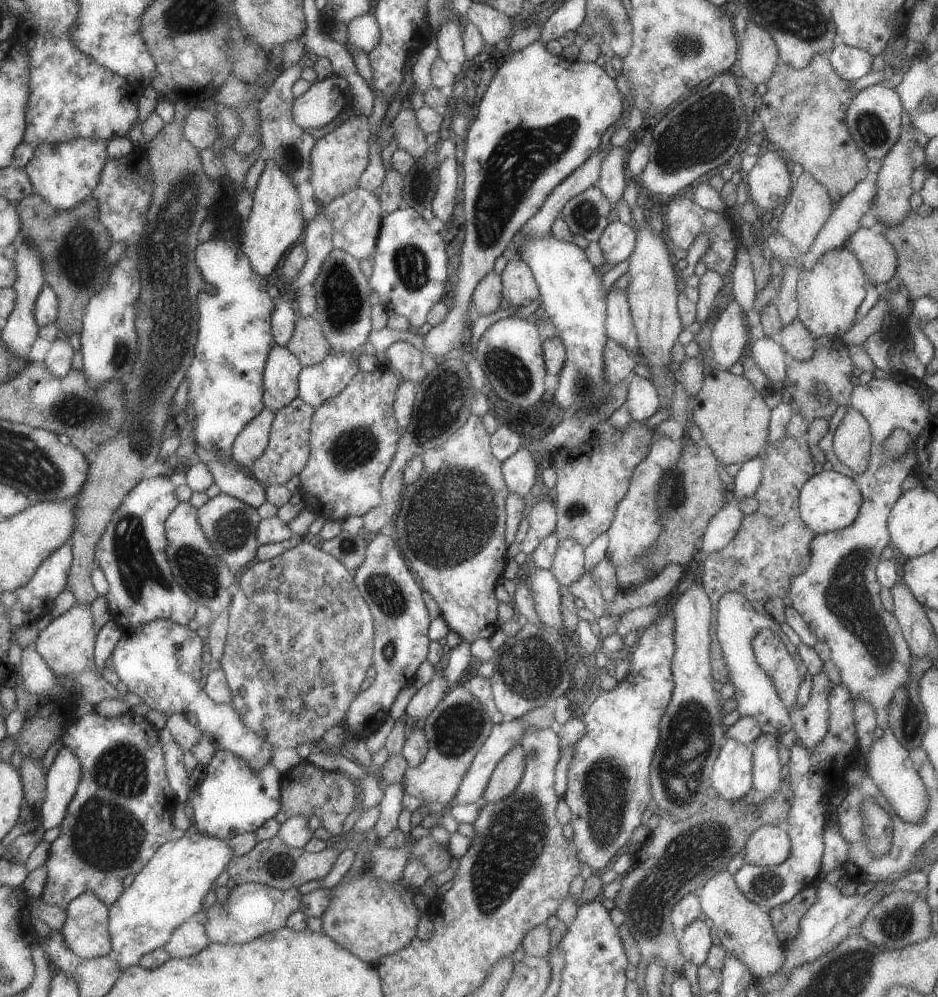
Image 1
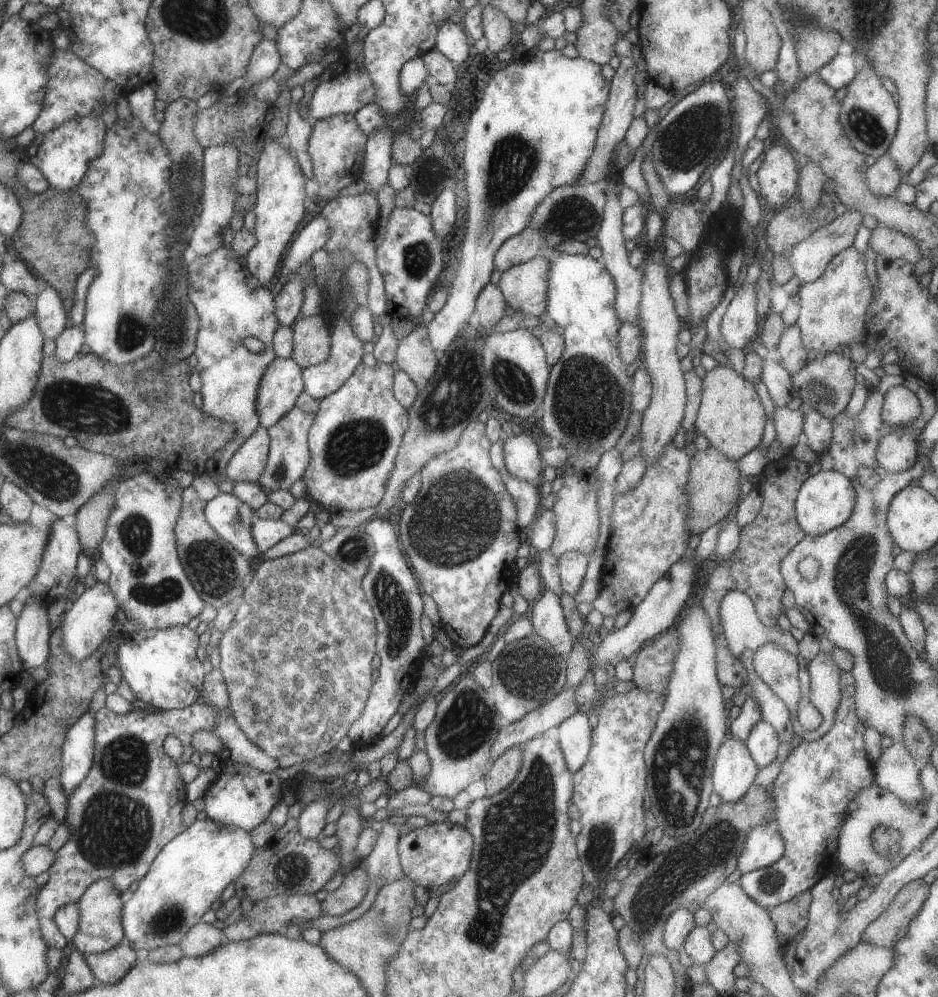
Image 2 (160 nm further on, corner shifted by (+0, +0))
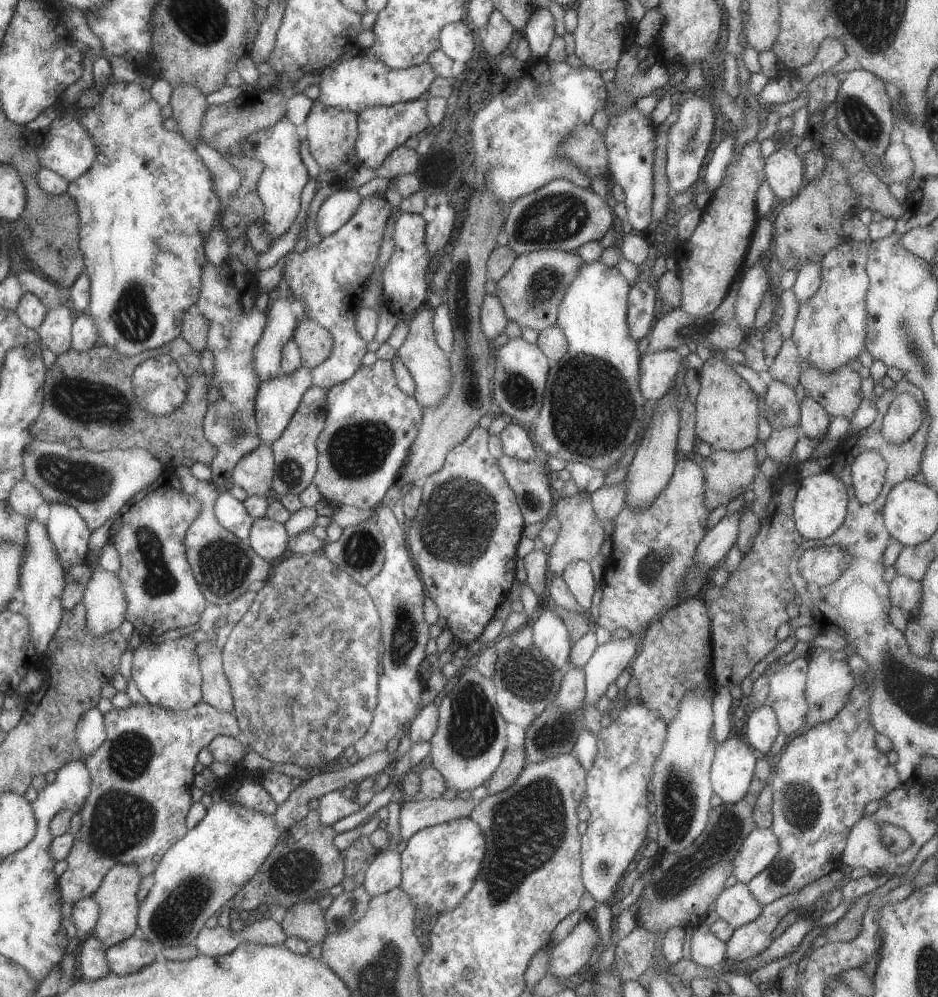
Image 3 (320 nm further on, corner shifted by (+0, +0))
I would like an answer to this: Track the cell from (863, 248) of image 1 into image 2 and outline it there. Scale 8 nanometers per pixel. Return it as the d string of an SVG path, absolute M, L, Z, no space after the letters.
M881 224L871 231L867 246L886 259L901 259L912 265L922 257L921 249L914 238Z

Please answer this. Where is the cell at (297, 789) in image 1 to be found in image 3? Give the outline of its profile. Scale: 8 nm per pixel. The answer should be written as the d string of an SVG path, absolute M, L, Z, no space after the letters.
M366 836L357 837L343 852L344 875L340 885L345 891L353 890L362 884L364 874L379 852Z

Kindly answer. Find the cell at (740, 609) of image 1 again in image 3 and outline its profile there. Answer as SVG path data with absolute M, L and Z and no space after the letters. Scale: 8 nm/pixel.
M797 658L796 660L791 660L788 664L777 664L777 659L771 664L767 664L765 668L763 668L763 672L761 672L761 676L765 674L767 676L767 686L768 686L768 694L766 697L766 705L773 710L773 714L775 714L775 718L778 724L778 730L781 730L785 737L789 737L793 735L796 731L803 731L803 726L805 726L805 716L807 716L807 704L805 704L805 696L803 696L803 692L805 689L805 680L808 669L806 664L806 658Z

